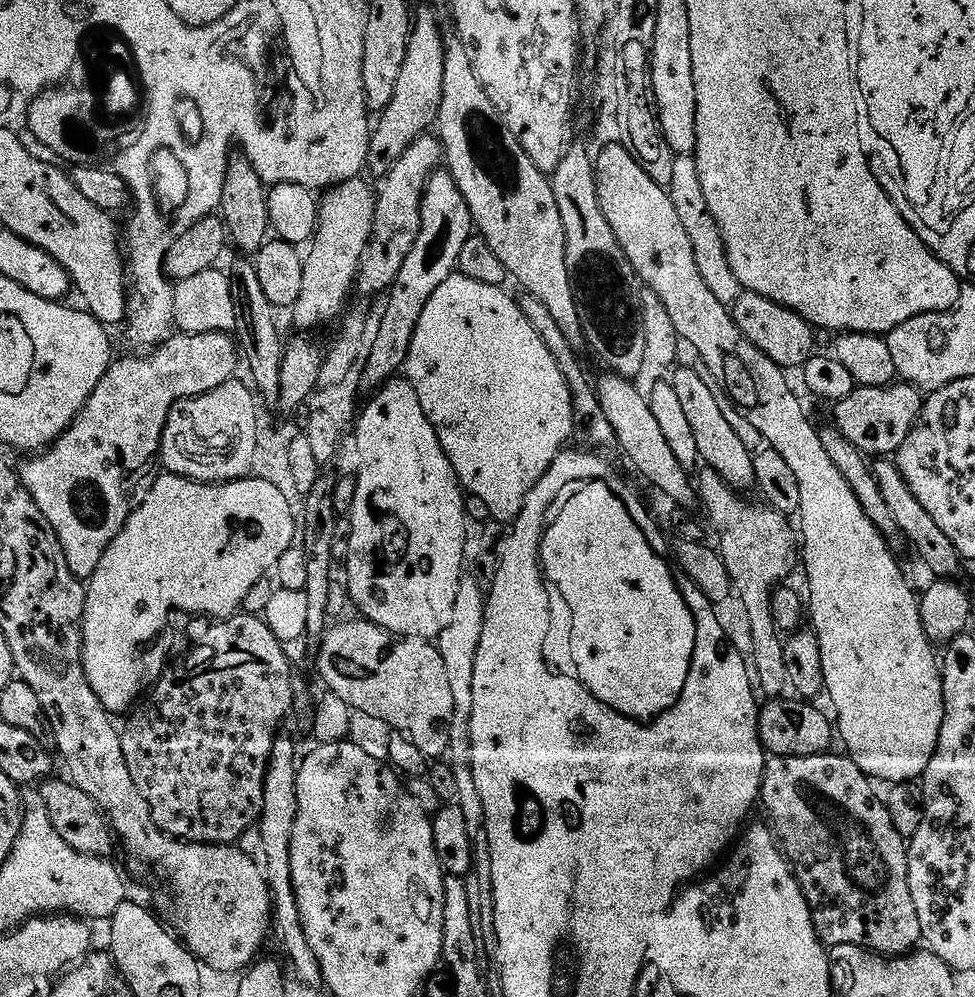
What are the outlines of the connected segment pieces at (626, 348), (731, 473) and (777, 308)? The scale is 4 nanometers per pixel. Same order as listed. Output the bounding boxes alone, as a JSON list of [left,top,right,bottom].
[[550,143,646,378],[670,366,755,494],[730,291,817,369]]

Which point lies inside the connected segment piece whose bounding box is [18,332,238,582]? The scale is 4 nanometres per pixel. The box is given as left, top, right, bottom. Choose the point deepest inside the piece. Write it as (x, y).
(86, 482)

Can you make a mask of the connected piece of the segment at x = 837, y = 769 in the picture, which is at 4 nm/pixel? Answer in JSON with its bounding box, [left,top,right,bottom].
[760,755,921,958]

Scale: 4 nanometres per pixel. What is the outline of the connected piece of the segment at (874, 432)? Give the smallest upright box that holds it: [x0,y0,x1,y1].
[834,382,921,458]

